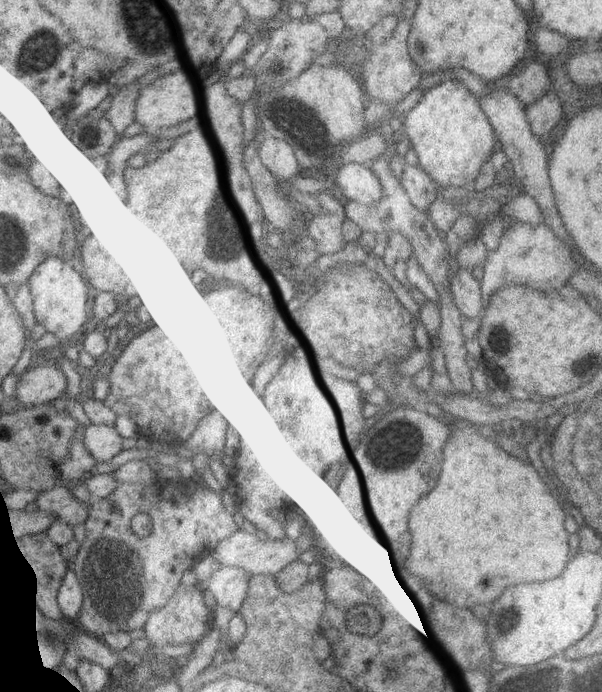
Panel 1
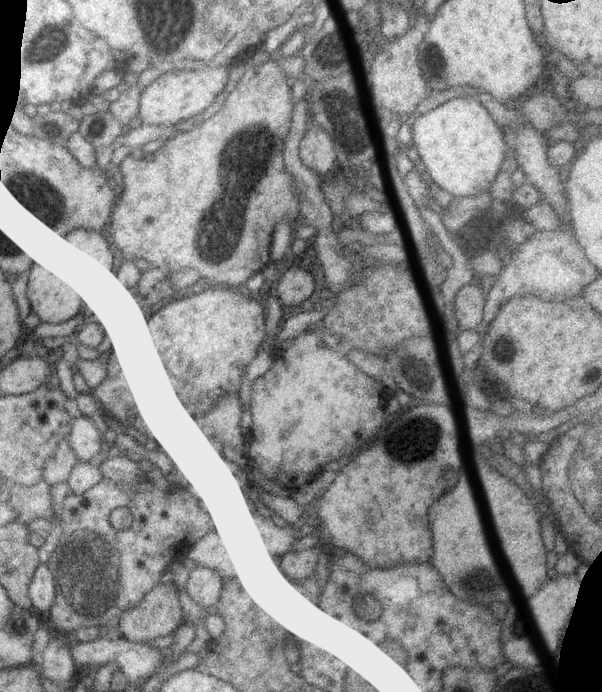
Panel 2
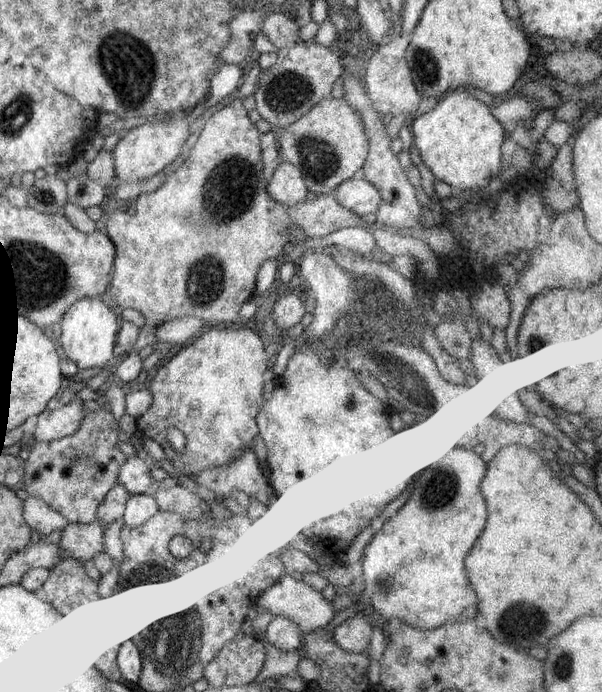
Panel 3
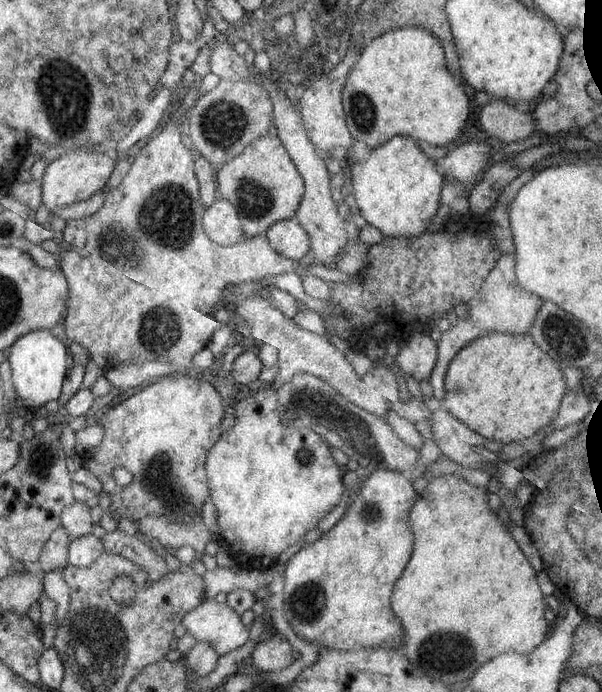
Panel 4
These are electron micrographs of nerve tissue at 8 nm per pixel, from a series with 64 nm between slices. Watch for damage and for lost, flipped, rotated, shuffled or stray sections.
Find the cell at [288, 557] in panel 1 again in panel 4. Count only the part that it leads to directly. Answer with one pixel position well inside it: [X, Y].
[211, 622]

